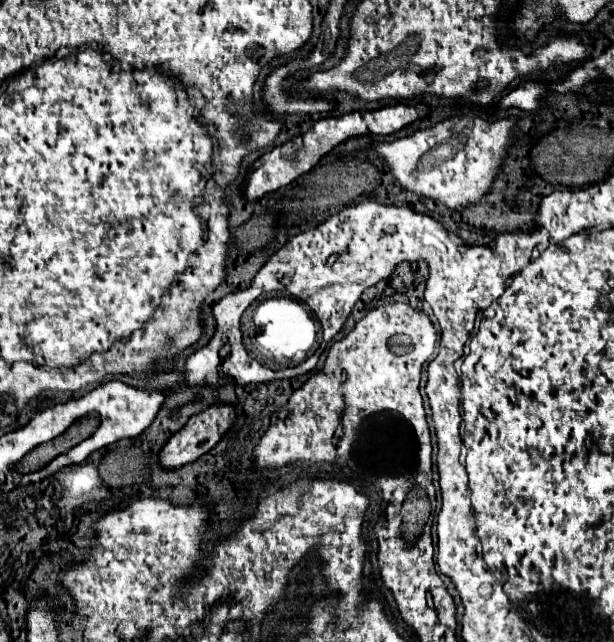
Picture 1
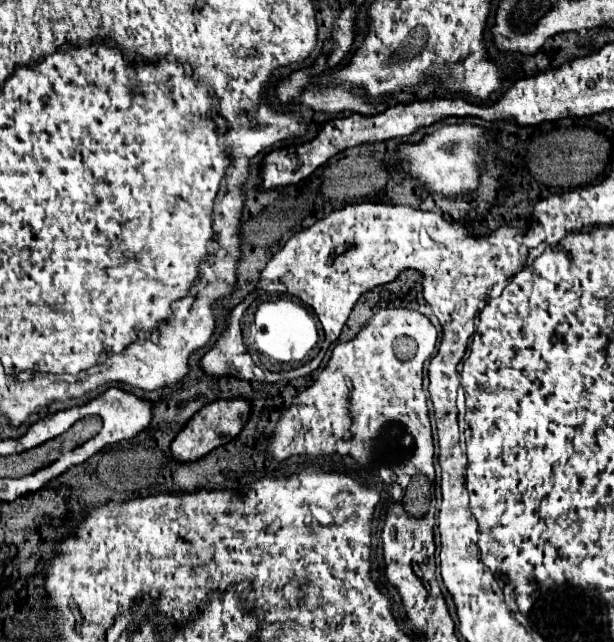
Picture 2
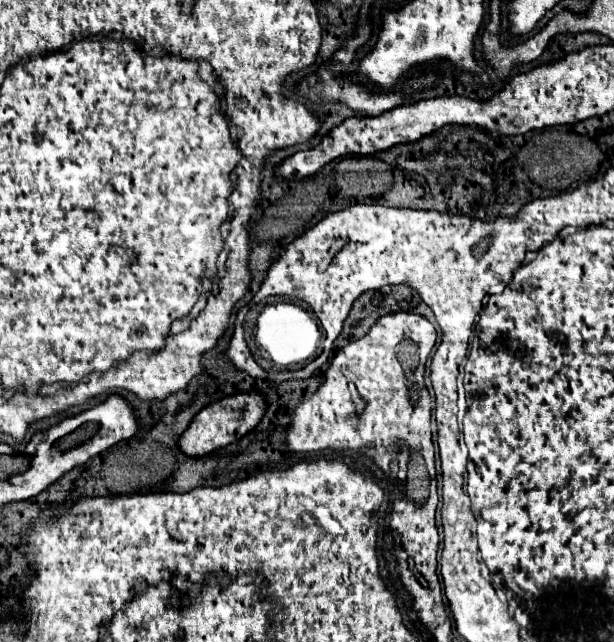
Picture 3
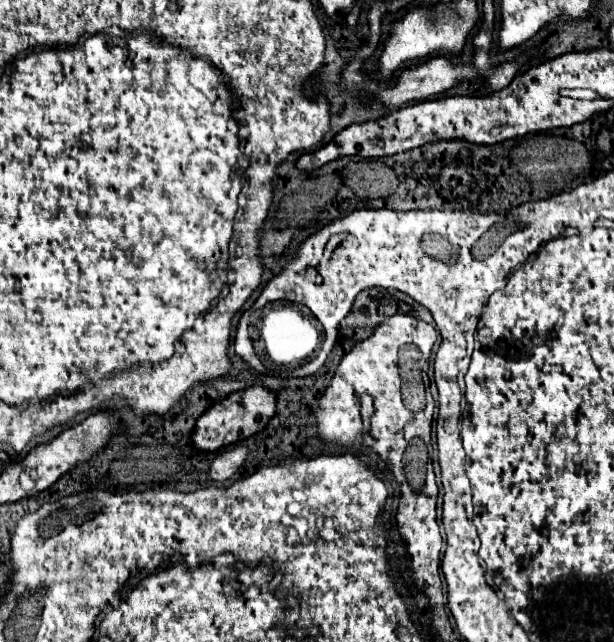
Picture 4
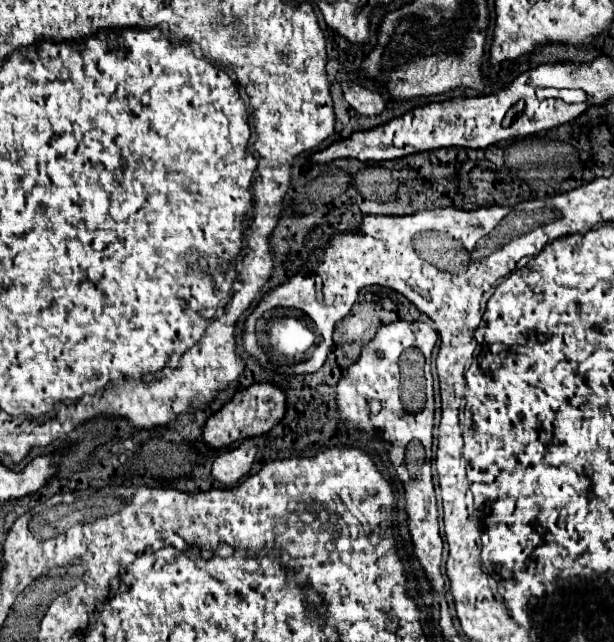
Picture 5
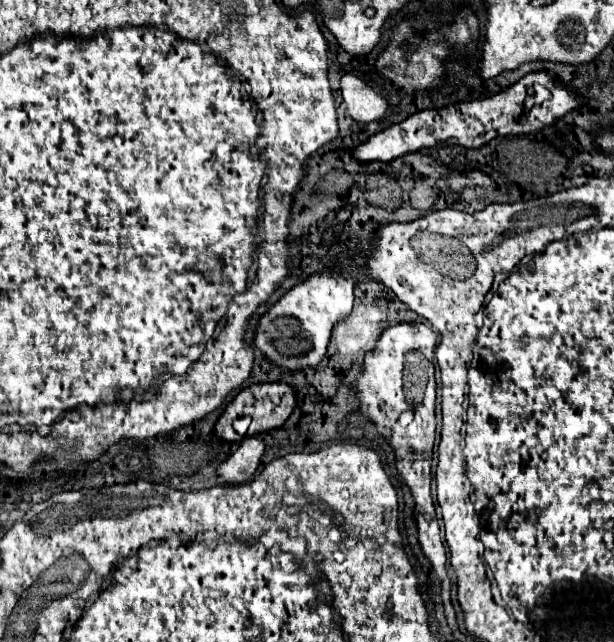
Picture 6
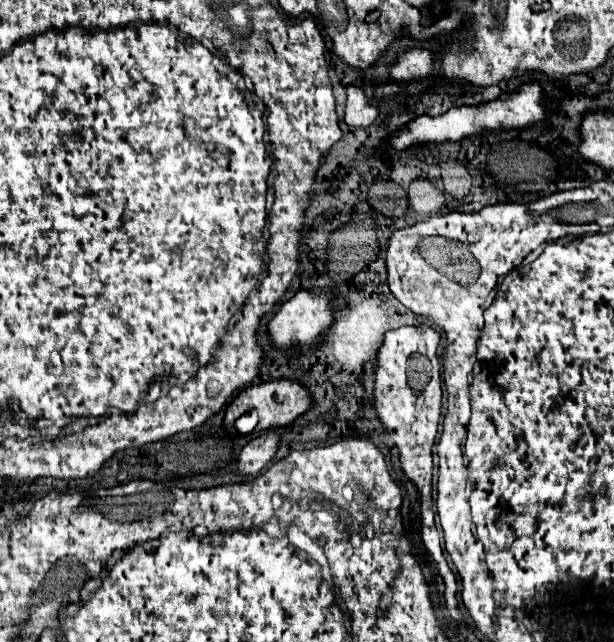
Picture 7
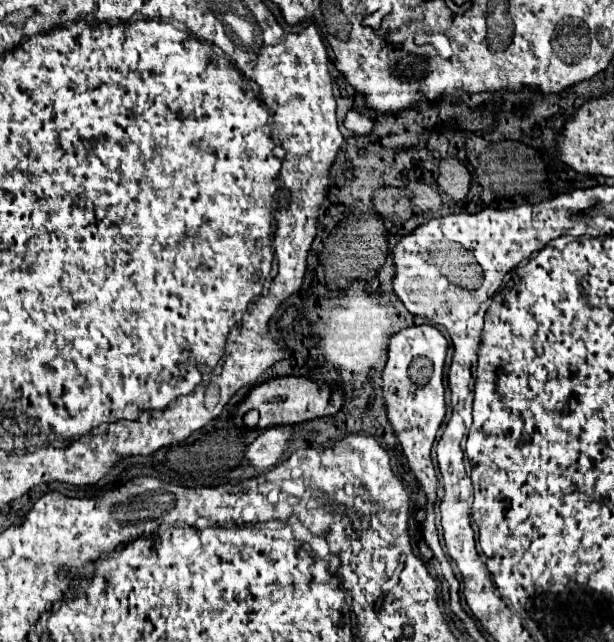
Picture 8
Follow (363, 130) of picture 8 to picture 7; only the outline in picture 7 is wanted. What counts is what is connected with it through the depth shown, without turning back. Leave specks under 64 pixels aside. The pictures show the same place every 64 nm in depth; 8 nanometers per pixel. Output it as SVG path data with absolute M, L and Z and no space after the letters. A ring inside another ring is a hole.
M348 86L346 94L348 94L348 102L346 102L344 122L350 128L368 128L370 124L374 124L374 120L378 116L378 108L372 102L368 102L362 88Z

